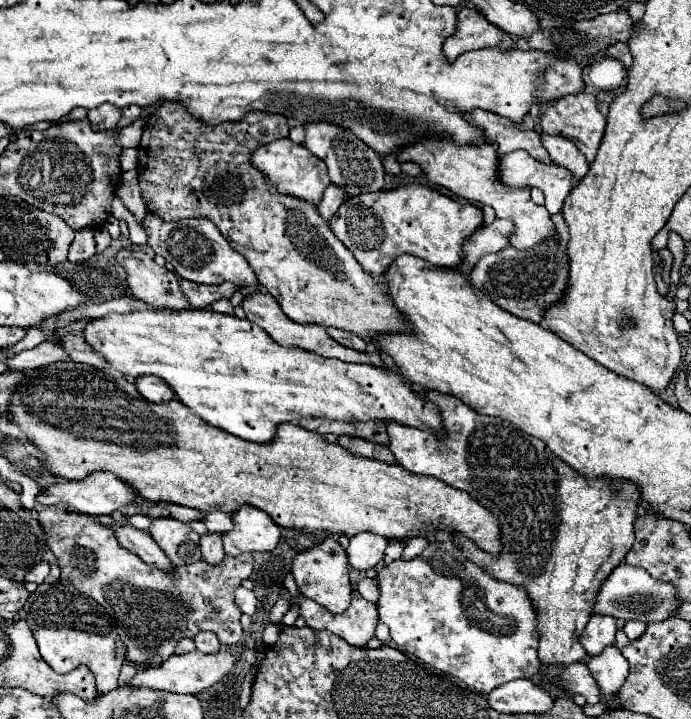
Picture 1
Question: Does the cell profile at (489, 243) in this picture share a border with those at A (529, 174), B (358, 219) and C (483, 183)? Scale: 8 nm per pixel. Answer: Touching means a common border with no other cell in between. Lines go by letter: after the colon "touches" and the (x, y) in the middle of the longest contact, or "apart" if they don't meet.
A: apart
B: touches (465, 242)
C: touches (514, 226)

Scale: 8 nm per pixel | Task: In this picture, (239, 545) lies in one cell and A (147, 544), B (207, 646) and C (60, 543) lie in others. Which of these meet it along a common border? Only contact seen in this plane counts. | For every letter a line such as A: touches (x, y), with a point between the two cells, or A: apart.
A: apart
B: apart
C: touches (239, 554)

